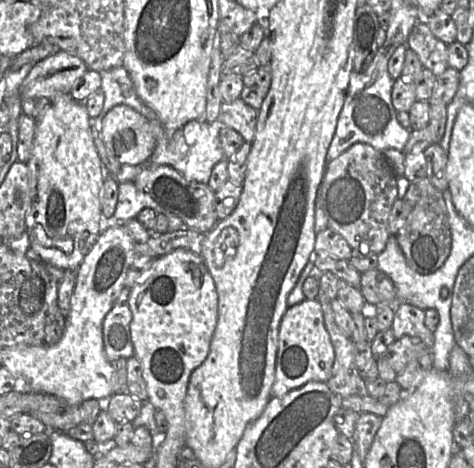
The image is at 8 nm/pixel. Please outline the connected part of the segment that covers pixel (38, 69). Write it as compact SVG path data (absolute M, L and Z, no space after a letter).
M59 51L36 63L18 89L21 100L29 98L46 98L50 102L57 96L70 94L74 83L80 79L88 68L83 60L66 51Z

